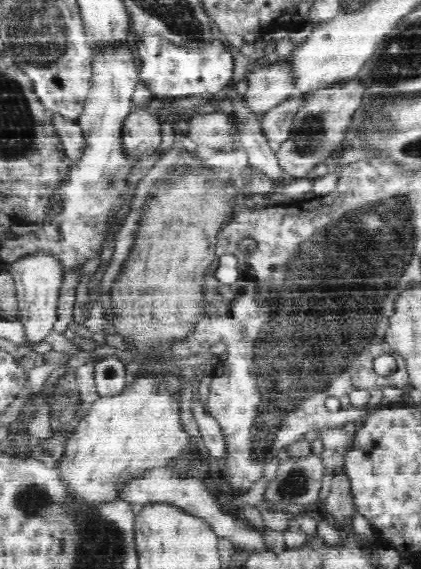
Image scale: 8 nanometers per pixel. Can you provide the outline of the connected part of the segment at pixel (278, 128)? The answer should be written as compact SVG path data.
M305 93L288 97L262 115L261 126L272 145L279 145L289 137L293 129L293 117L306 104L308 95Z

